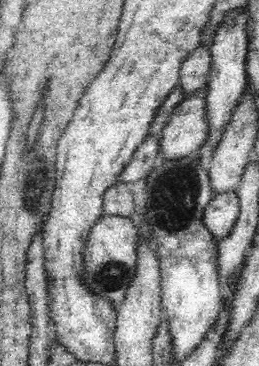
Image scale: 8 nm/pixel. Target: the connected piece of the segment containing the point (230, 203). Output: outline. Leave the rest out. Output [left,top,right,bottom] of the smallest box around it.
[204,191,240,240]

